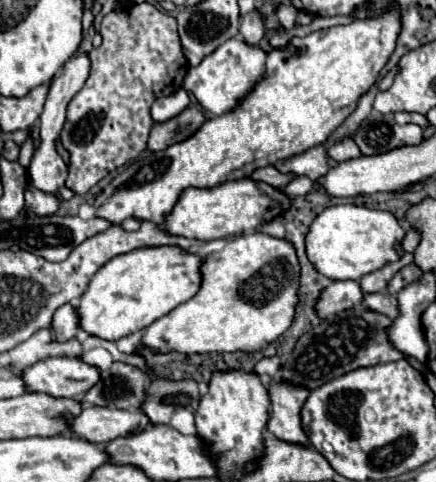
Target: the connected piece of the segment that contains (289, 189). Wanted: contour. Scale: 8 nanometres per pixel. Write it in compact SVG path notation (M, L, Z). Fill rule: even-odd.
M297 176L291 184L287 184L285 188L281 188L283 192L287 192L289 196L305 196L309 192L315 192L319 188L313 188L313 180L307 176Z

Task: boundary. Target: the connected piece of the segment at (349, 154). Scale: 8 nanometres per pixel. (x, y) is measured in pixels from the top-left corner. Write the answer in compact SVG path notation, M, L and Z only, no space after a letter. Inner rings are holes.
M345 138L345 140L341 140L339 144L335 144L335 146L329 148L329 156L331 156L335 162L345 162L345 160L359 158L361 152L359 152L359 148L357 148L357 144L355 144L353 138Z

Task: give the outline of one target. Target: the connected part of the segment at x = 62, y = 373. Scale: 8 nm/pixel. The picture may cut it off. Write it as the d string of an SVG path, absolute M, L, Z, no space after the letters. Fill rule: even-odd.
M69 356L41 360L23 372L29 392L45 392L75 400L83 400L85 392L89 392L99 378L99 368Z

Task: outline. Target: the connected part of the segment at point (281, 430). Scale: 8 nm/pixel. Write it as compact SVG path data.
M283 380L271 382L269 386L271 412L269 412L267 430L279 440L309 446L309 440L301 428L301 416L299 416L299 410L307 400L307 396L309 396L307 388L297 388L295 384L285 384Z

